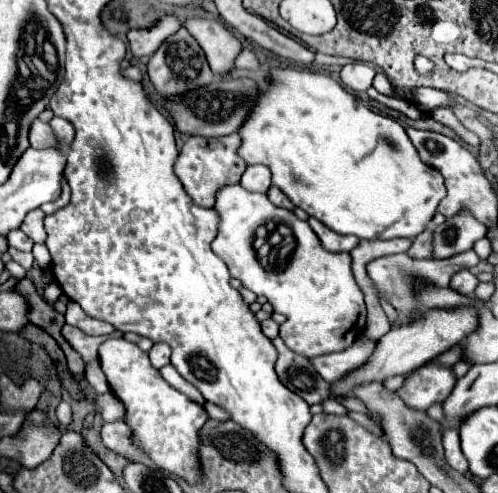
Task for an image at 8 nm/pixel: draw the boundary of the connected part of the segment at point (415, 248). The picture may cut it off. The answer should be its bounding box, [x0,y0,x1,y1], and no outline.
[408,229,432,259]

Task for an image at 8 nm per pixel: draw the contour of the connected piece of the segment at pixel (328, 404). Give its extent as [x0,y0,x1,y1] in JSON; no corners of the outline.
[322,398,348,415]

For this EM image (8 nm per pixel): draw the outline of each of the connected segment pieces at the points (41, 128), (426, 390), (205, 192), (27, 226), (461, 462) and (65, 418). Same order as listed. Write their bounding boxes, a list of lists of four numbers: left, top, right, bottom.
[[28,119,56,149],[396,361,456,411],[176,133,246,209],[20,211,46,243],[442,429,468,473],[56,401,72,431]]

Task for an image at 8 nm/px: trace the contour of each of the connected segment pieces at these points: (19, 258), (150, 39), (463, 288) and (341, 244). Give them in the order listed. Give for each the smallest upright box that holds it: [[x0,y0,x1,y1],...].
[[8,249,34,269],[128,15,180,57],[450,271,480,295],[308,219,358,251]]

